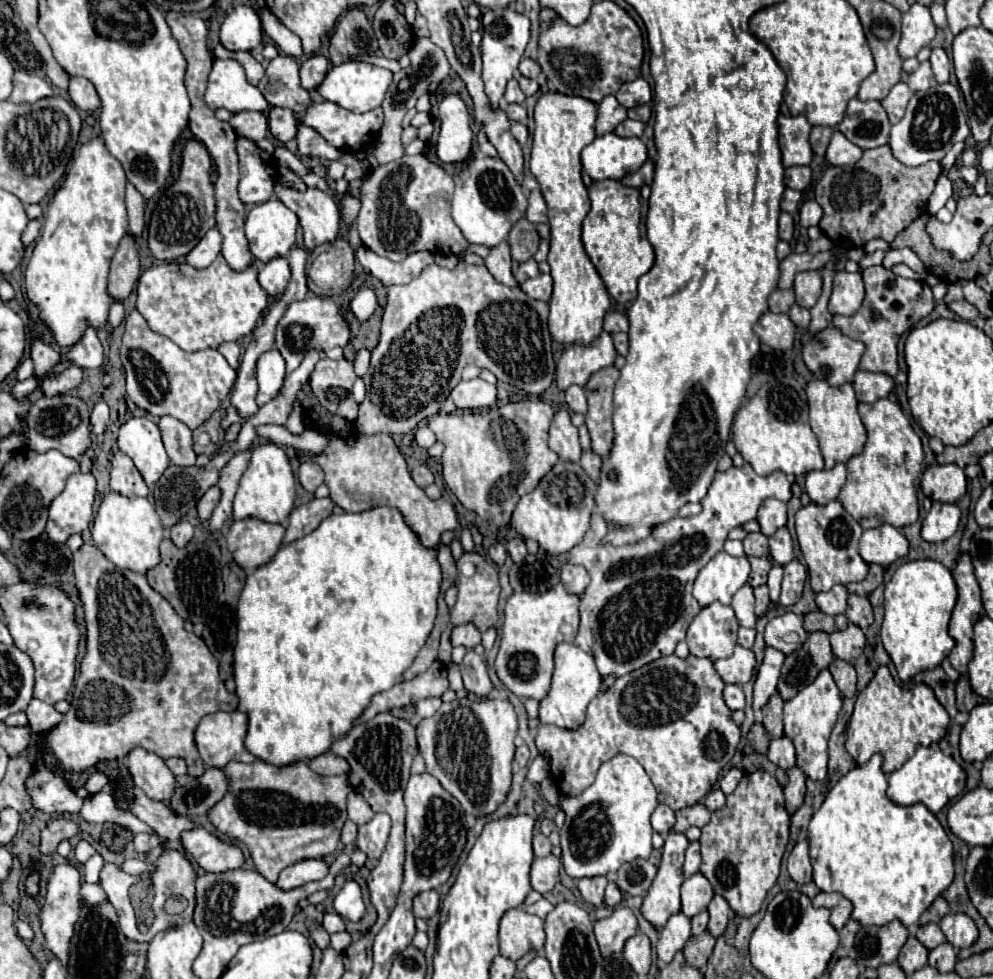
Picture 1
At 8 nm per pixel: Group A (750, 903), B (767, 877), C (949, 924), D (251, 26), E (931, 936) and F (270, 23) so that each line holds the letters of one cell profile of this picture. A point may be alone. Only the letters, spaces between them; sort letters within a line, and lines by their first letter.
A B
C
D
E
F

